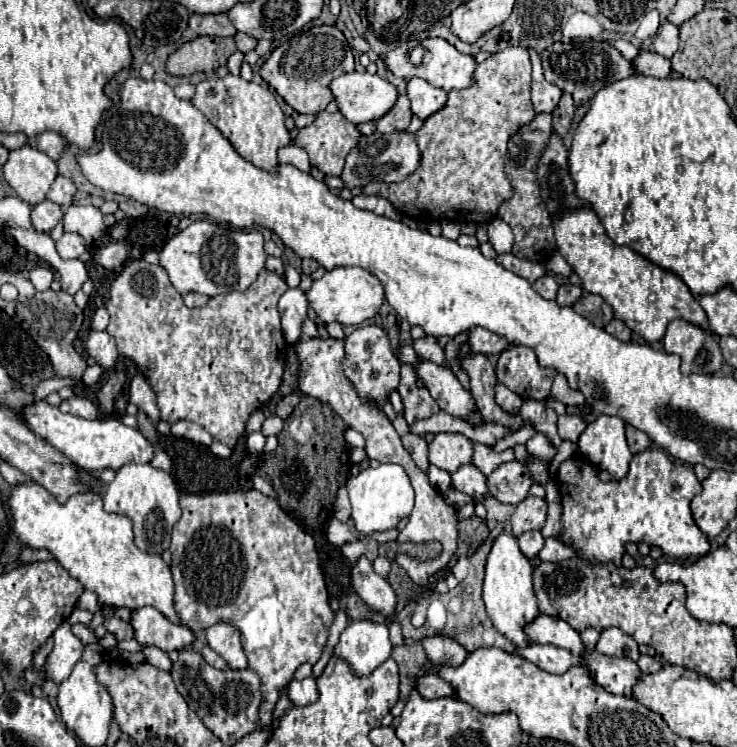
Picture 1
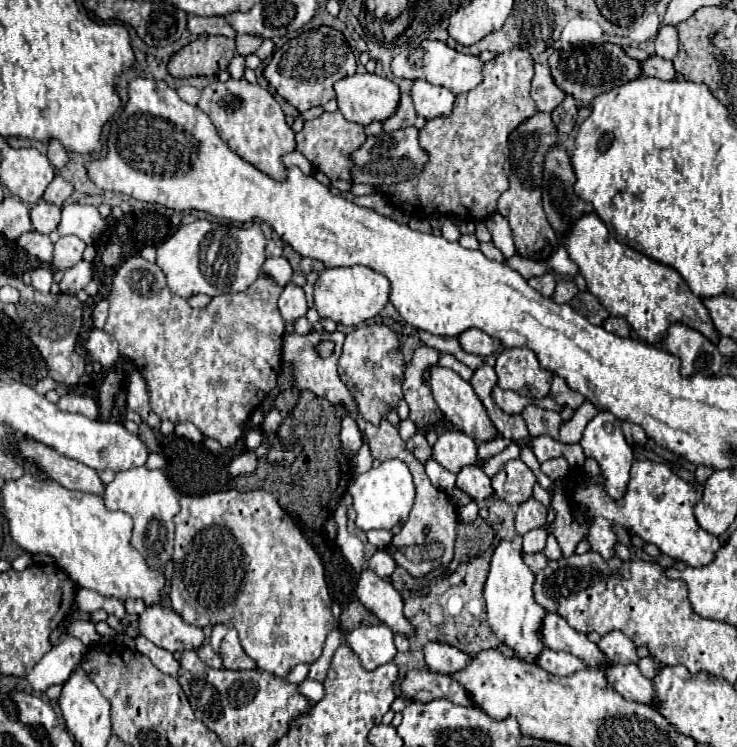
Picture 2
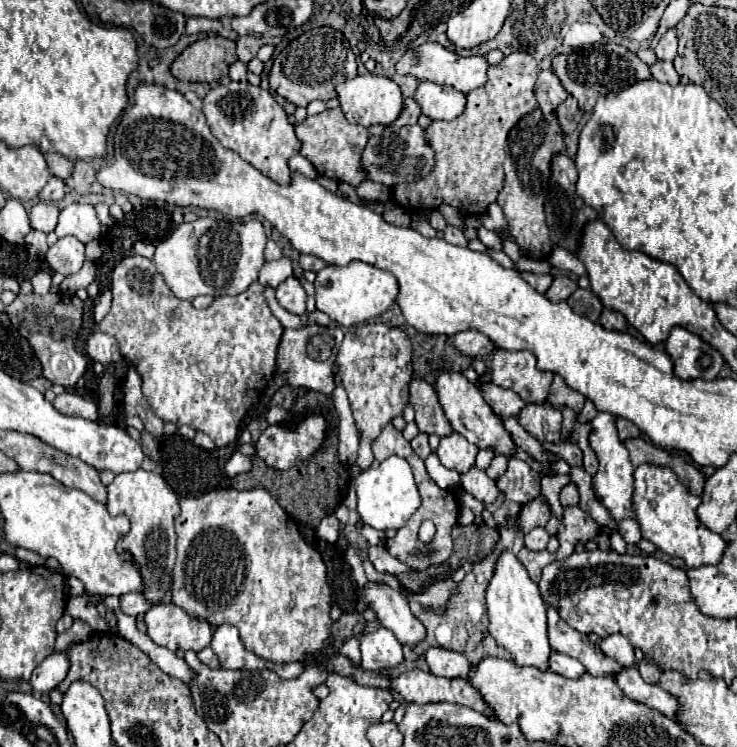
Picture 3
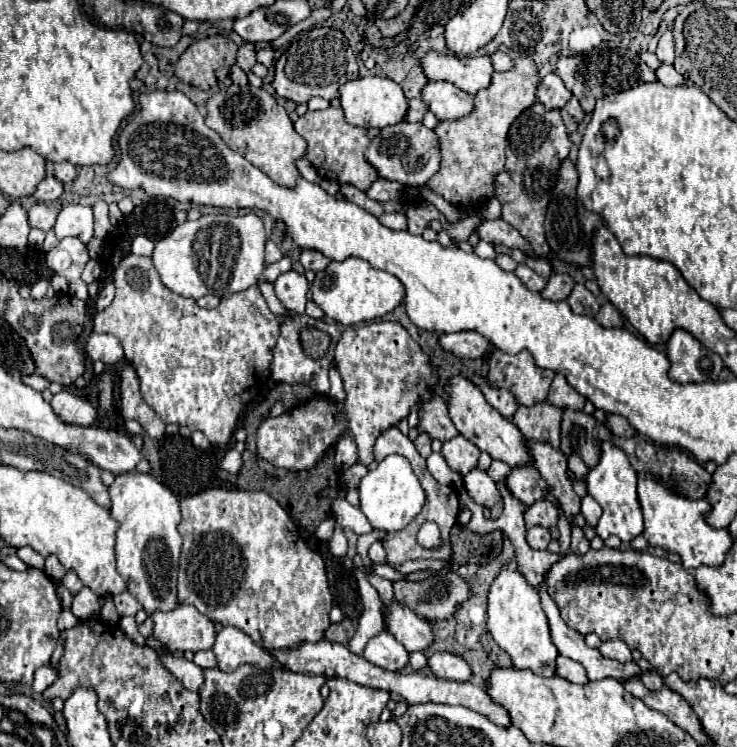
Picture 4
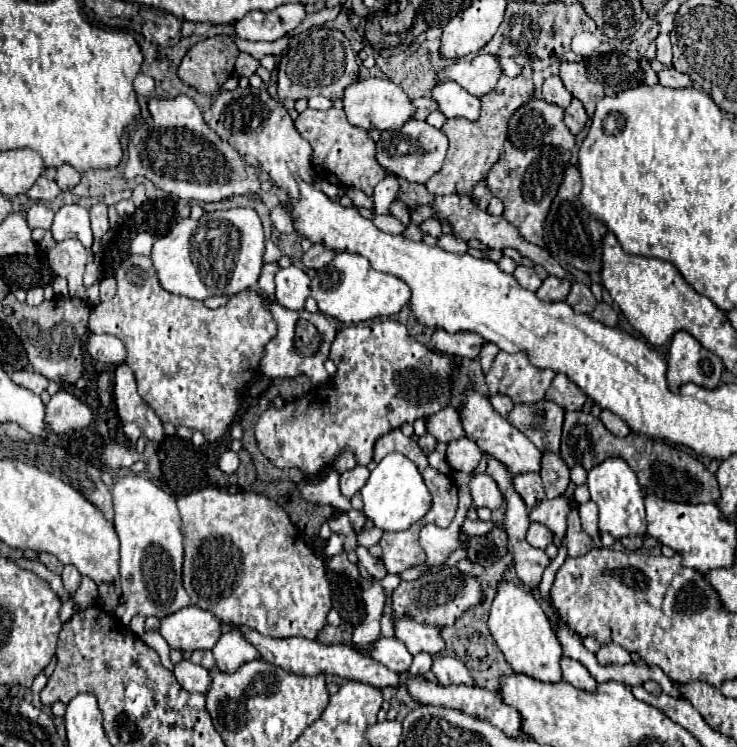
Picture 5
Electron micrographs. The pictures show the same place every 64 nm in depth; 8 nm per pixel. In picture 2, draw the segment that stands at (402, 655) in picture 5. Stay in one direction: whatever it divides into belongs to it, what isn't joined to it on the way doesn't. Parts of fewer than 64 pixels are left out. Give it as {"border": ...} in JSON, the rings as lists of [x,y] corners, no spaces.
{"border":[[[386,624],[360,626],[348,632],[344,638],[360,656],[364,670],[376,670],[378,666],[392,662],[398,654],[394,646],[394,632]]]}

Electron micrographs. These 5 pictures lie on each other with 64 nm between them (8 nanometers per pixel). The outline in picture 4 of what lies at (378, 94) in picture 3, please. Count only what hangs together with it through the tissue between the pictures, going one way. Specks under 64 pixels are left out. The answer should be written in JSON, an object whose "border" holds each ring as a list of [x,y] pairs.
{"border":[[[366,76],[346,82],[344,86],[340,86],[340,100],[346,120],[352,126],[362,126],[362,128],[386,128],[398,124],[404,120],[408,110],[408,100],[402,88],[390,78],[380,78],[380,76]]]}

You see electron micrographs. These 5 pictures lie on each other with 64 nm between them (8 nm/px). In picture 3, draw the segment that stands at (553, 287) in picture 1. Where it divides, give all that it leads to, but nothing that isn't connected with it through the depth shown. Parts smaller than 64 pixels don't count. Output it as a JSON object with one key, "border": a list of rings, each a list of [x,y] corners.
{"border":[[[520,272],[520,274],[522,274],[522,278],[524,278],[534,290],[538,290],[540,294],[544,294],[544,292],[550,288],[550,284],[552,284],[552,276],[550,276],[550,274],[544,274],[544,276],[532,274],[532,272]]]}

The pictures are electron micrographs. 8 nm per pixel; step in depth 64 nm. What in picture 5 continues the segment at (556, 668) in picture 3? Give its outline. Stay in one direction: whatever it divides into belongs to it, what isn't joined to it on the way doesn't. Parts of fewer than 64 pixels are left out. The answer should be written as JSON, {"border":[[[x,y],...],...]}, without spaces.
{"border":[[[562,658],[562,674],[564,674],[564,680],[570,682],[572,686],[586,692],[596,692],[598,682],[592,678],[588,668],[584,668],[584,664],[580,664],[578,660]]]}

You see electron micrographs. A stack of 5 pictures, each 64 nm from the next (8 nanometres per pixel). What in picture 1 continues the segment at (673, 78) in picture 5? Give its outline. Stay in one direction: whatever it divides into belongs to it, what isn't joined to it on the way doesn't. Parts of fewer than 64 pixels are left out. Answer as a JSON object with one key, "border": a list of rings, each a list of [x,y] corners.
{"border":[[[642,50],[640,56],[634,60],[634,68],[638,74],[654,76],[654,78],[668,78],[672,74],[670,60],[666,60],[656,52],[646,52],[646,50]]]}

